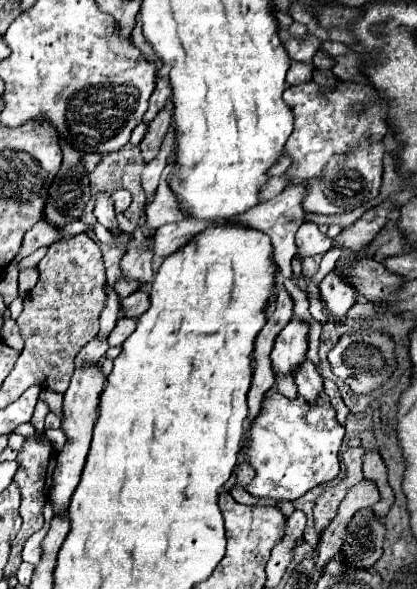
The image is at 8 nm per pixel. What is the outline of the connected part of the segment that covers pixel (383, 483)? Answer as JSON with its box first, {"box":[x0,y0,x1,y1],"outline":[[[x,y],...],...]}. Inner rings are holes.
{"box":[364,450,390,488],"outline":[[[366,450],[366,458],[364,458],[364,478],[366,480],[374,480],[378,484],[378,488],[390,488],[388,474],[386,474],[386,466],[384,466],[382,456],[378,452]]]}

